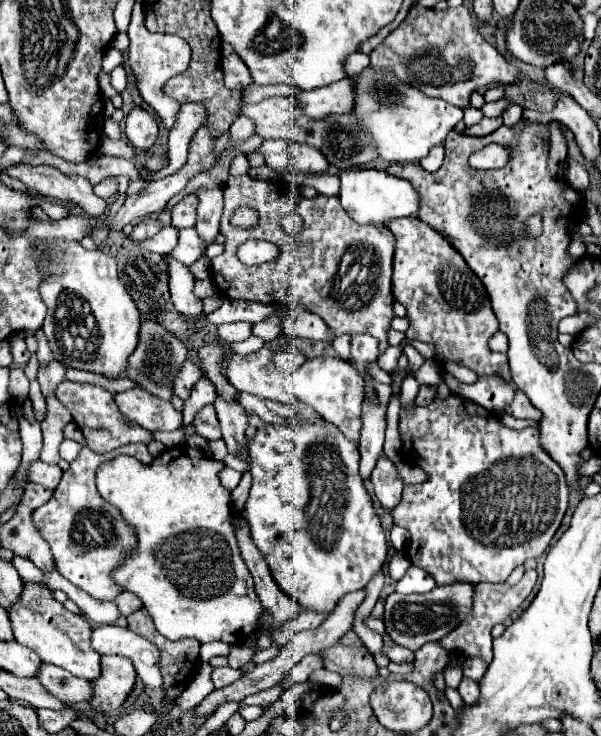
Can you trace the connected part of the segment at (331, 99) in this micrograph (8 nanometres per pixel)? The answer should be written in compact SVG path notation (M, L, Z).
M343 78L323 88L315 88L309 92L301 92L297 96L301 110L309 118L325 118L329 114L351 112L355 106L355 82L351 78Z

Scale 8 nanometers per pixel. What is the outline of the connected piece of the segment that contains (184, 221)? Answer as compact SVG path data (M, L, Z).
M189 194L181 202L177 202L173 206L173 218L171 218L173 228L183 230L183 228L195 226L195 210L197 210L197 196L195 194Z

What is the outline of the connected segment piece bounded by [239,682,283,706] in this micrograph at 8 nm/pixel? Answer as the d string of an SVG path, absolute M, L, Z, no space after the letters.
M279 682L279 684L275 684L273 688L265 690L265 692L259 692L259 694L255 694L255 696L249 696L249 698L241 700L241 704L239 704L239 706L247 706L247 704L267 706L267 704L273 704L273 702L275 702L275 700L281 696L281 692L283 692L283 684Z

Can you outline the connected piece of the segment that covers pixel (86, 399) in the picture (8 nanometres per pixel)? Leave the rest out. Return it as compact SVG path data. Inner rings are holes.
M63 380L57 390L55 390L57 398L61 404L65 404L71 414L73 414L73 422L77 424L77 428L83 432L85 436L85 442L87 446L97 452L97 454L105 454L105 452L111 452L119 446L125 446L125 444L131 444L131 442L143 442L143 444L149 444L153 438L151 438L151 432L141 428L139 424L127 420L115 400L113 400L113 394L109 390L105 390L103 386L97 386L97 384L87 384L87 382L71 382L71 380Z

